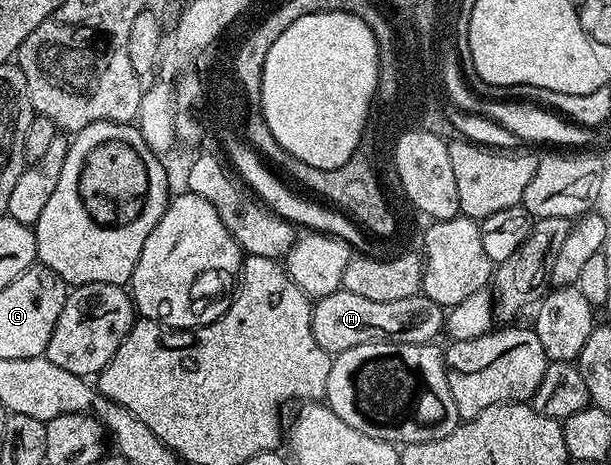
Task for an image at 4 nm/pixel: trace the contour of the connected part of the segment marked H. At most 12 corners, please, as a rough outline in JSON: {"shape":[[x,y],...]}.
{"shape":[[345,289],[312,307],[331,356],[365,343],[428,343],[444,308],[427,295],[372,301]]}

